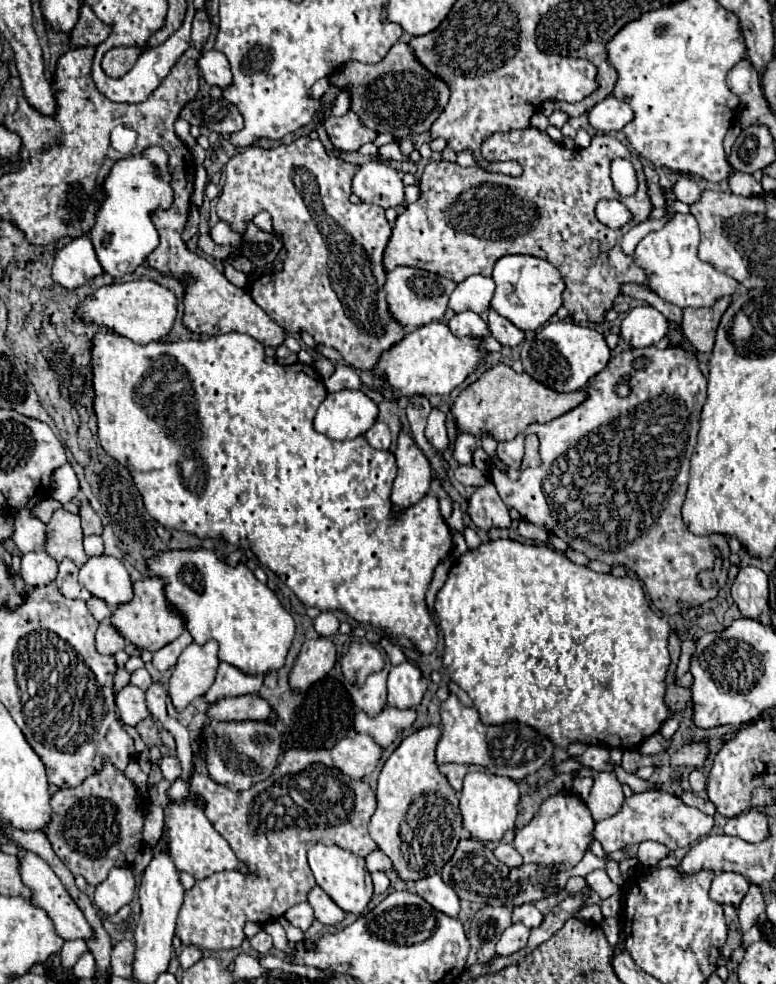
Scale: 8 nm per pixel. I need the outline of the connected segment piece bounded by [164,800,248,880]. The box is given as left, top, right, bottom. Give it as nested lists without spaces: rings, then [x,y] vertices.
[[[170,800],[164,808],[164,840],[176,868],[192,874],[196,880],[222,870],[238,870],[242,874],[248,874],[246,866],[236,858],[226,840],[212,828],[204,812],[186,800]]]

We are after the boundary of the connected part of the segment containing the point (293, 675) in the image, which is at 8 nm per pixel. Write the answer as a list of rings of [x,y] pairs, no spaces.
[[[330,638],[306,640],[302,644],[298,664],[290,672],[290,686],[298,692],[304,692],[310,684],[322,680],[336,664],[336,646]]]

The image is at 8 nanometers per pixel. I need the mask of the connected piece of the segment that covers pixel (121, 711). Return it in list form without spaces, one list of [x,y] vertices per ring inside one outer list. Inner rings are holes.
[[[132,684],[124,686],[118,694],[116,694],[116,708],[118,708],[118,716],[124,724],[128,726],[136,726],[138,722],[142,722],[144,718],[150,716],[148,706],[146,706],[146,698],[144,692]]]

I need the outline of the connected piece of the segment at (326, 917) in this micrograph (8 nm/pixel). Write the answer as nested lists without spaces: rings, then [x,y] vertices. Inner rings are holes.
[[[314,886],[310,896],[308,896],[308,904],[314,908],[314,916],[324,924],[324,926],[334,926],[334,924],[340,924],[344,918],[346,918],[346,912],[336,906],[332,902],[332,898],[320,888],[320,886]]]

